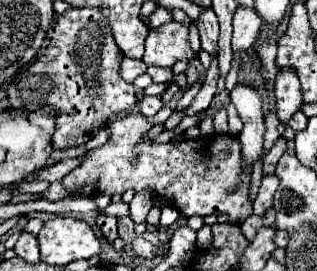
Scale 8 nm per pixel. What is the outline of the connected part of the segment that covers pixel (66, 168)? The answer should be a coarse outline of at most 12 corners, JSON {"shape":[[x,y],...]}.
{"shape":[[64,158],[34,180],[60,182],[82,164],[82,158]]}

